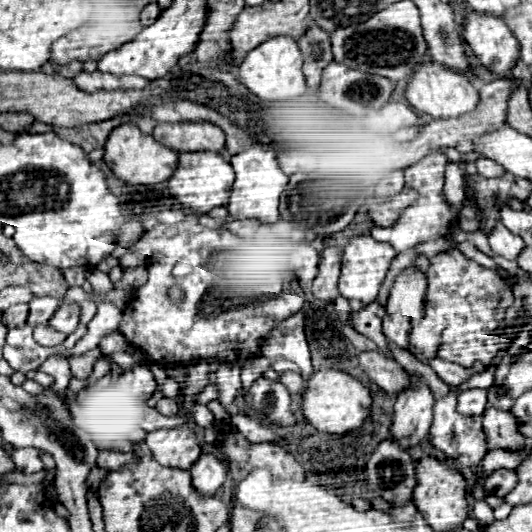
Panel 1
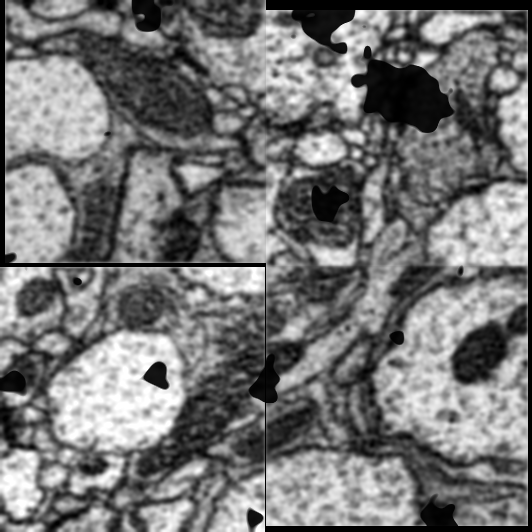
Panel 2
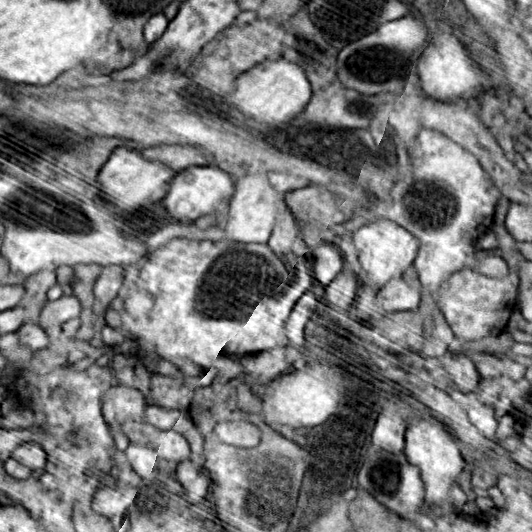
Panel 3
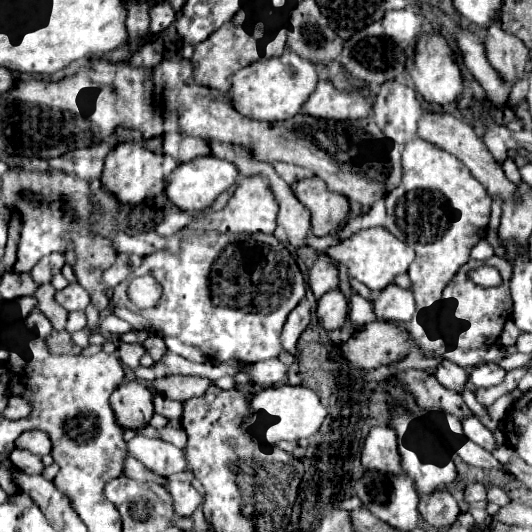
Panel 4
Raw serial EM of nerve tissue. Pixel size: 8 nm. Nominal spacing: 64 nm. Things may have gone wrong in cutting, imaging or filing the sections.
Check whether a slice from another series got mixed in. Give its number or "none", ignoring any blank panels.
2

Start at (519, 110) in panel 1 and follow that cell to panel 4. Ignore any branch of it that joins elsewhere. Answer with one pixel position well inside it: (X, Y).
(506, 53)

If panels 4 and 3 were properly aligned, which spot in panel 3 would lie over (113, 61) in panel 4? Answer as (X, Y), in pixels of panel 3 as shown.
(107, 72)

